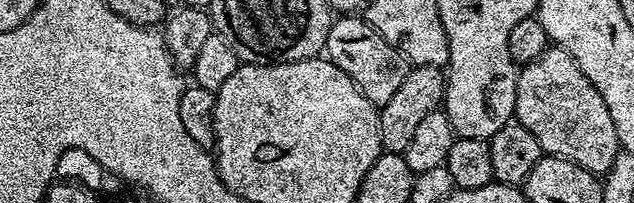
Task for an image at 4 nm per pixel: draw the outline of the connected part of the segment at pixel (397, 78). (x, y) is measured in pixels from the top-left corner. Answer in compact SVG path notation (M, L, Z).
M361 16L334 17L327 32L324 53L330 62L351 76L359 92L363 92L363 96L367 96L367 100L378 108L385 106L387 100L399 92L399 84L403 84L407 73L407 63L402 54L391 48L391 44L387 44L387 40L383 40L383 36L379 36L372 24Z

